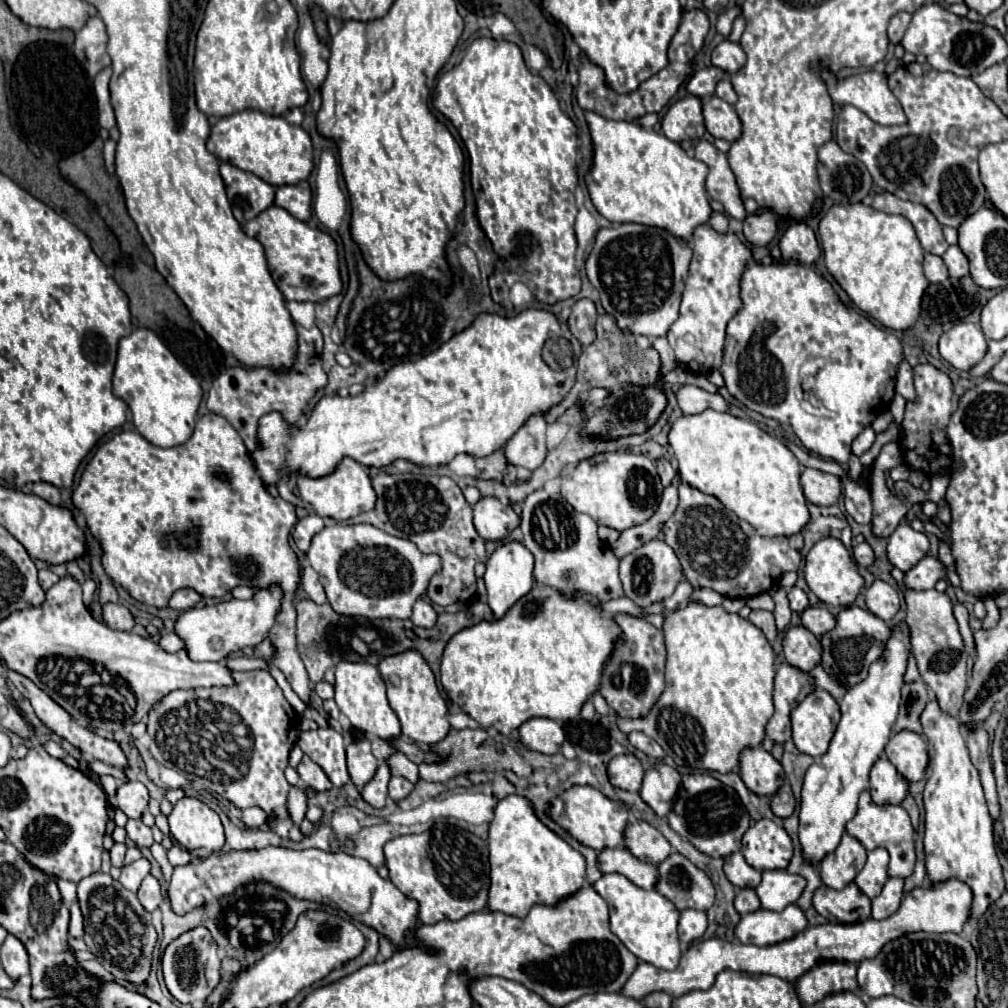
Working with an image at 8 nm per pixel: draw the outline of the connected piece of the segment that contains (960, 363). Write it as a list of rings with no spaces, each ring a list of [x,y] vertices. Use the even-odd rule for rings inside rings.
[[[955,324],[939,338],[939,354],[957,370],[969,370],[987,352],[985,336],[979,324]]]

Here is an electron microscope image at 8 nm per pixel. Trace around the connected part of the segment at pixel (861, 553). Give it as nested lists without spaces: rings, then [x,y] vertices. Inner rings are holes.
[[[861,542],[853,548],[853,560],[863,566],[863,568],[869,568],[873,562],[875,562],[875,554],[871,550],[871,546],[867,542]]]

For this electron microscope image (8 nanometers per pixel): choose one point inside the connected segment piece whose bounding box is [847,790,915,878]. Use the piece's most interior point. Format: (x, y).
(888, 826)

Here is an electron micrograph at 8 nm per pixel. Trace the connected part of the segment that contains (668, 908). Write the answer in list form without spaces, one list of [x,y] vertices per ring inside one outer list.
[[[603,874],[593,884],[593,888],[613,908],[609,910],[611,932],[627,946],[629,952],[633,952],[641,962],[653,964],[661,970],[675,970],[679,966],[681,958],[679,938],[677,938],[679,910],[667,898],[663,898],[657,890],[637,888],[621,874]]]

